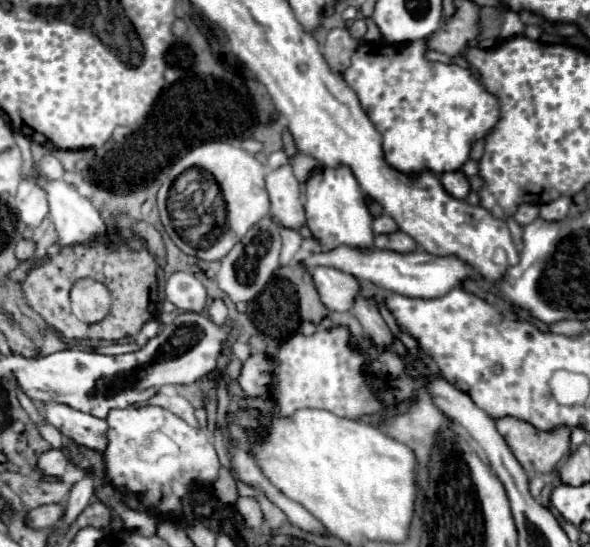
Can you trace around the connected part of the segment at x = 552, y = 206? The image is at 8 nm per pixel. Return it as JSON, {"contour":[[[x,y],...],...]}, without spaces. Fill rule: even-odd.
{"contour":[[[562,195],[562,197],[546,203],[544,207],[540,207],[540,217],[546,221],[560,221],[568,215],[570,203],[572,203],[572,199],[568,195]]]}

